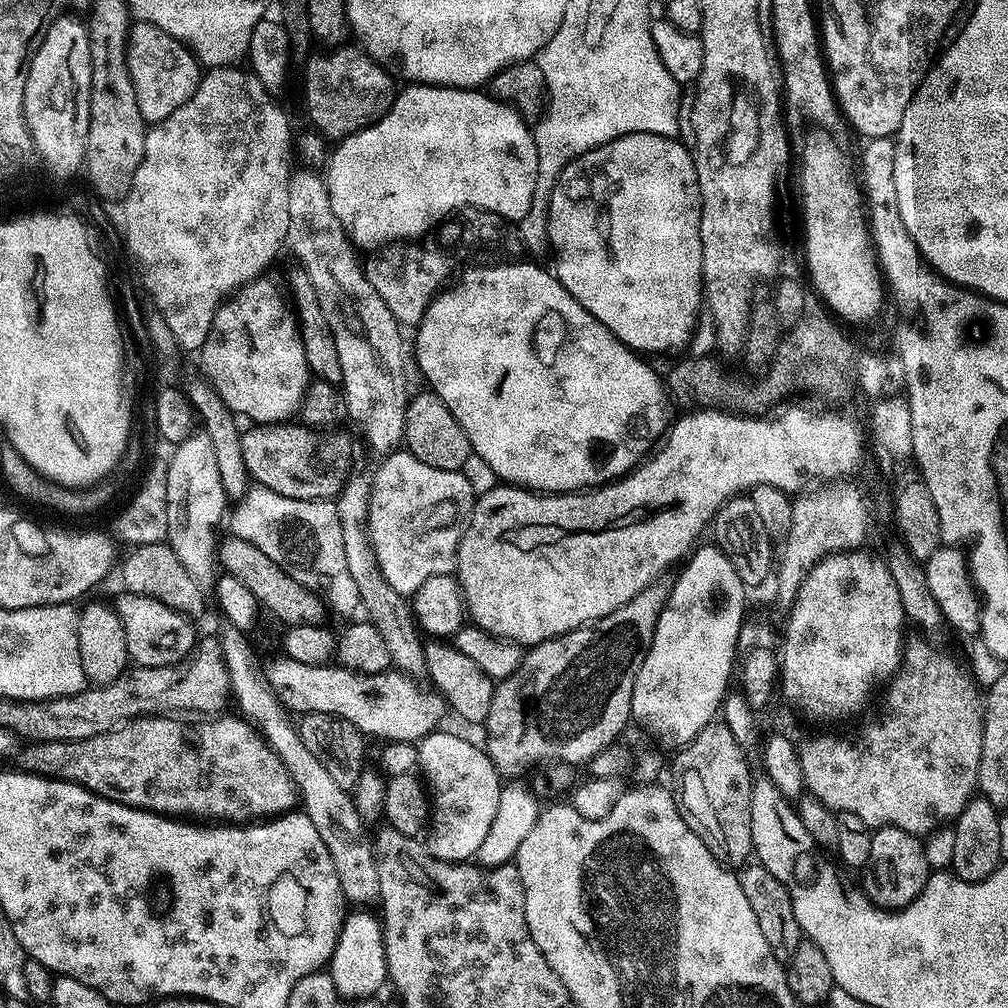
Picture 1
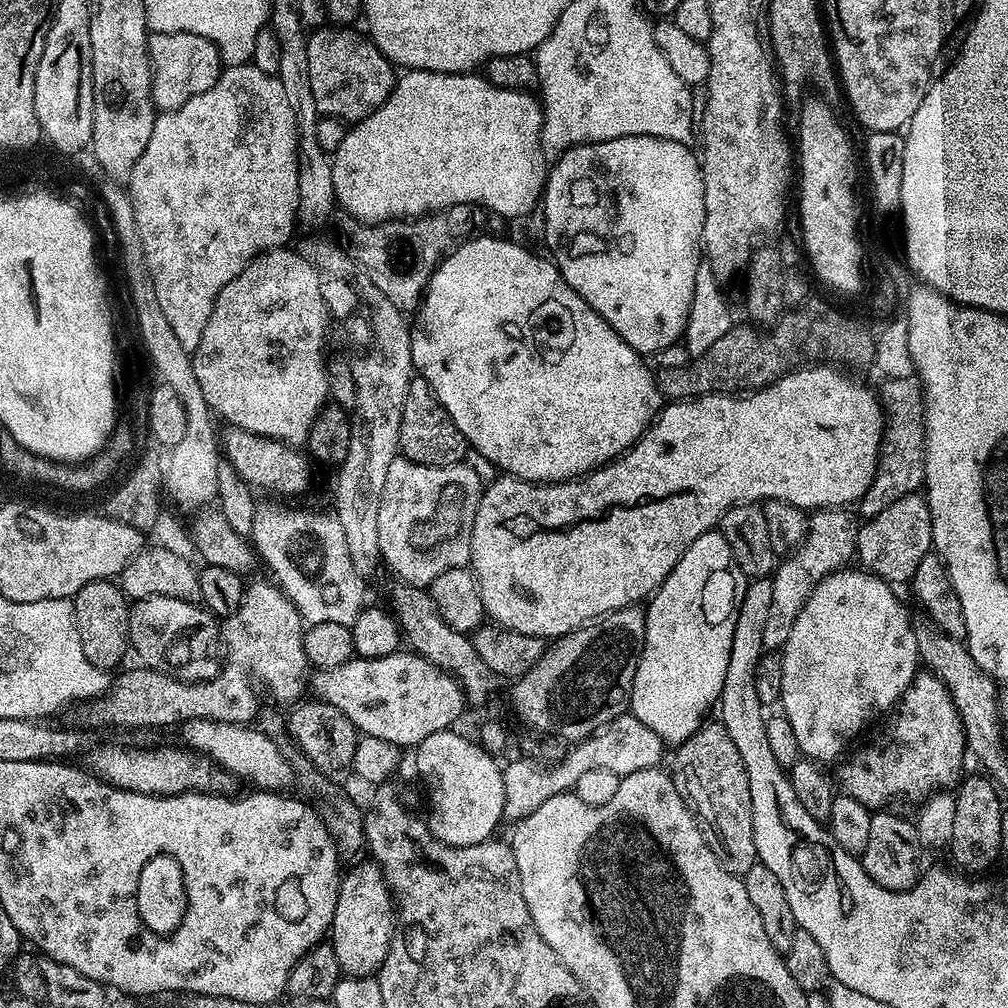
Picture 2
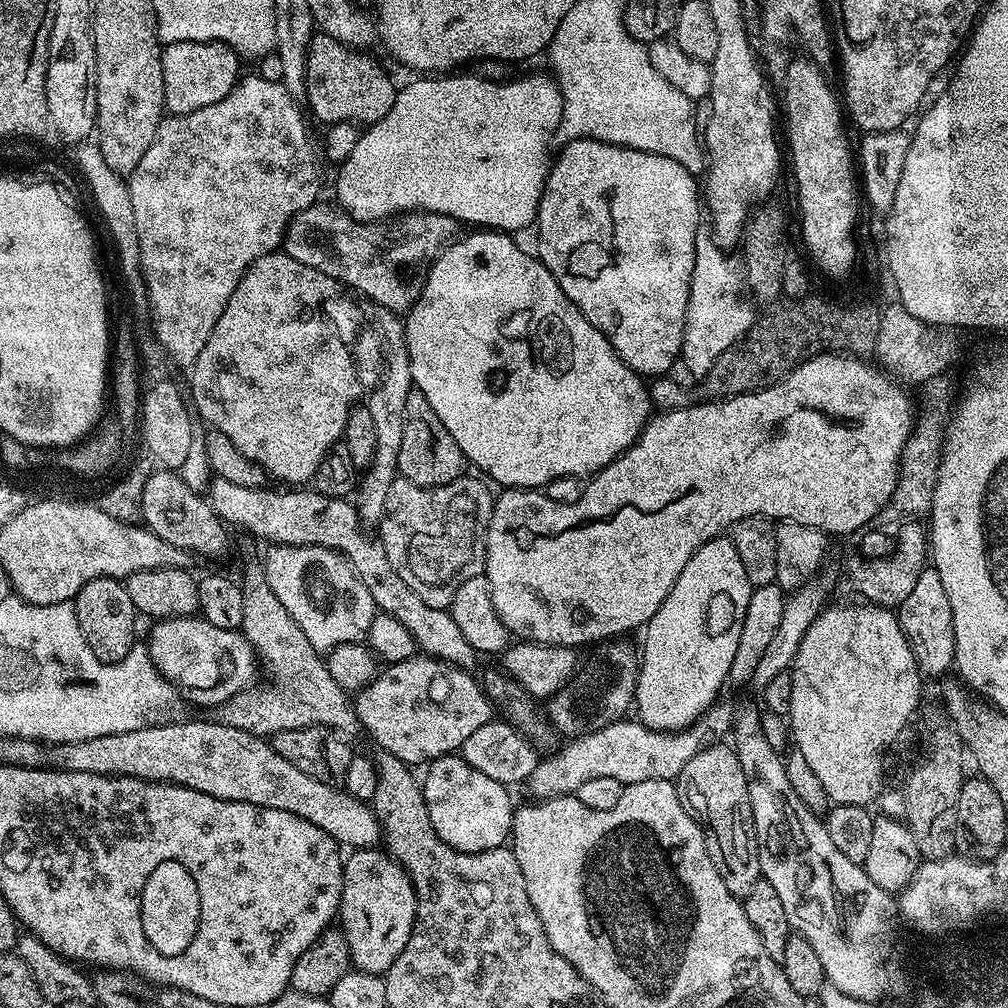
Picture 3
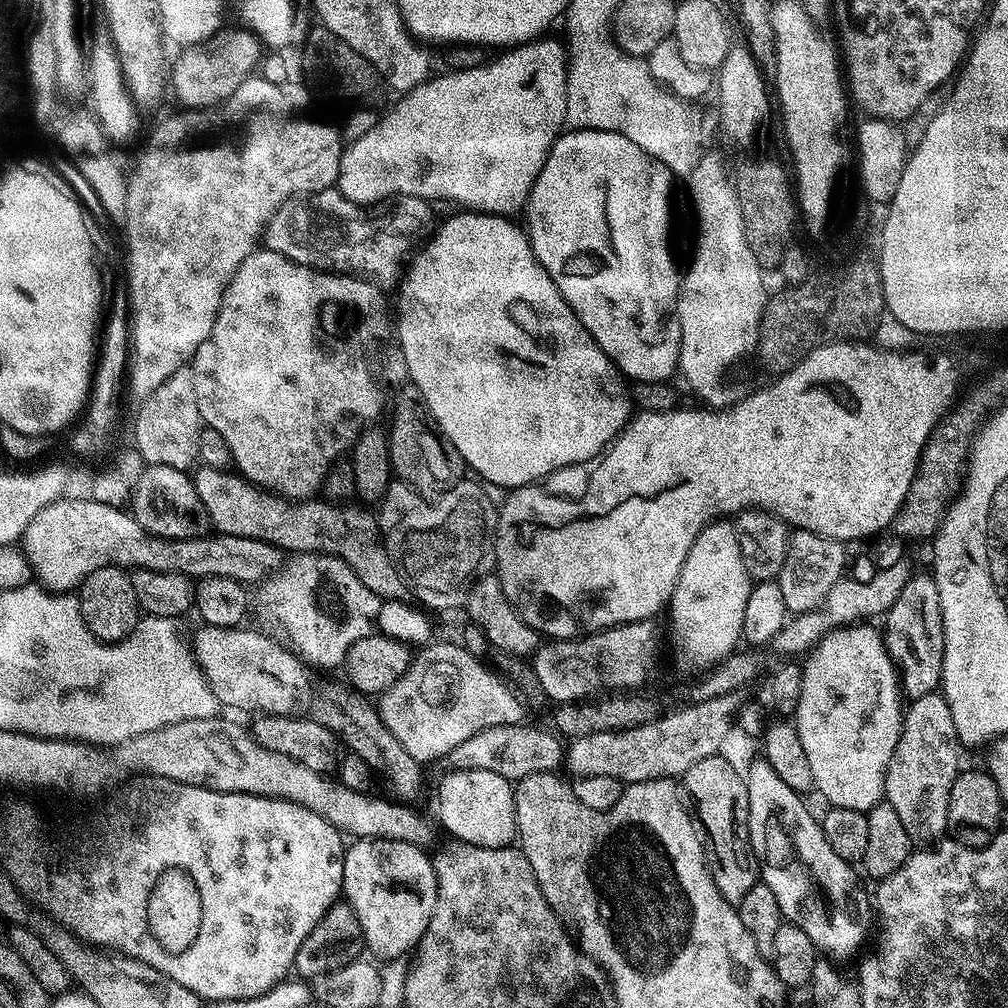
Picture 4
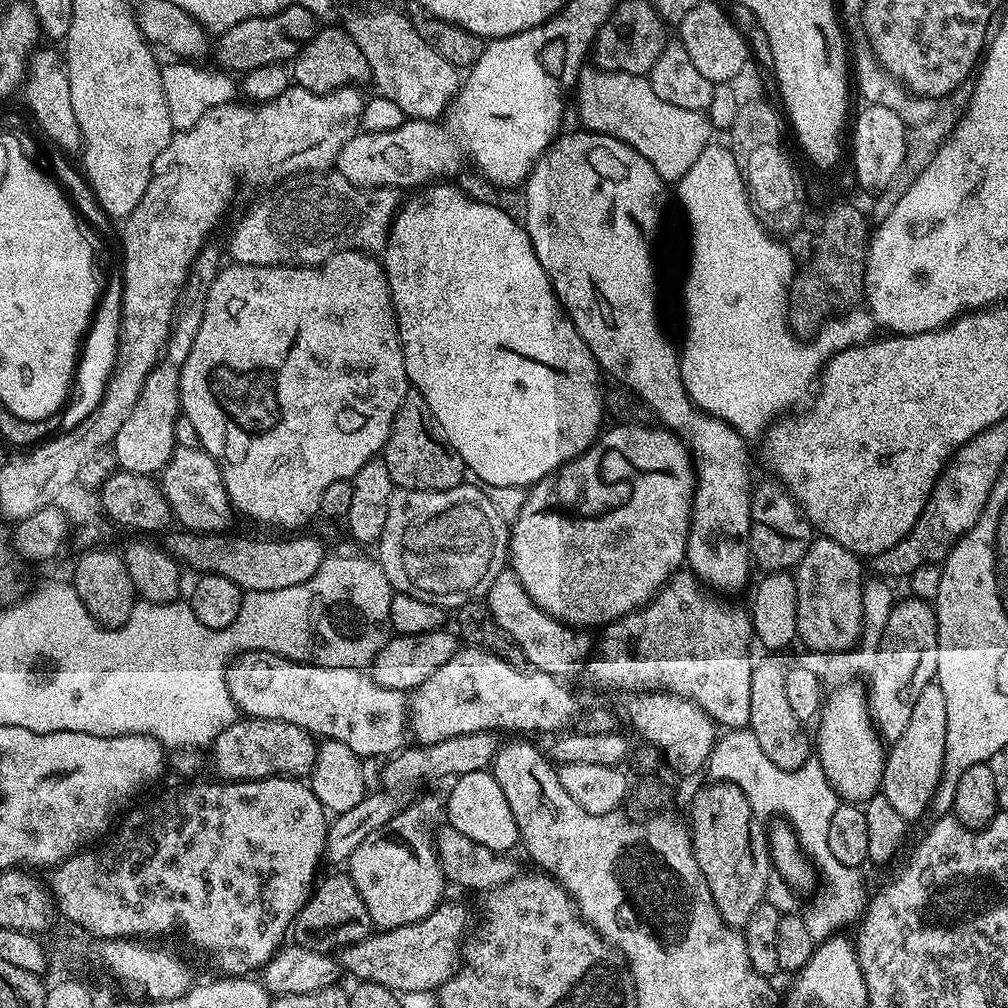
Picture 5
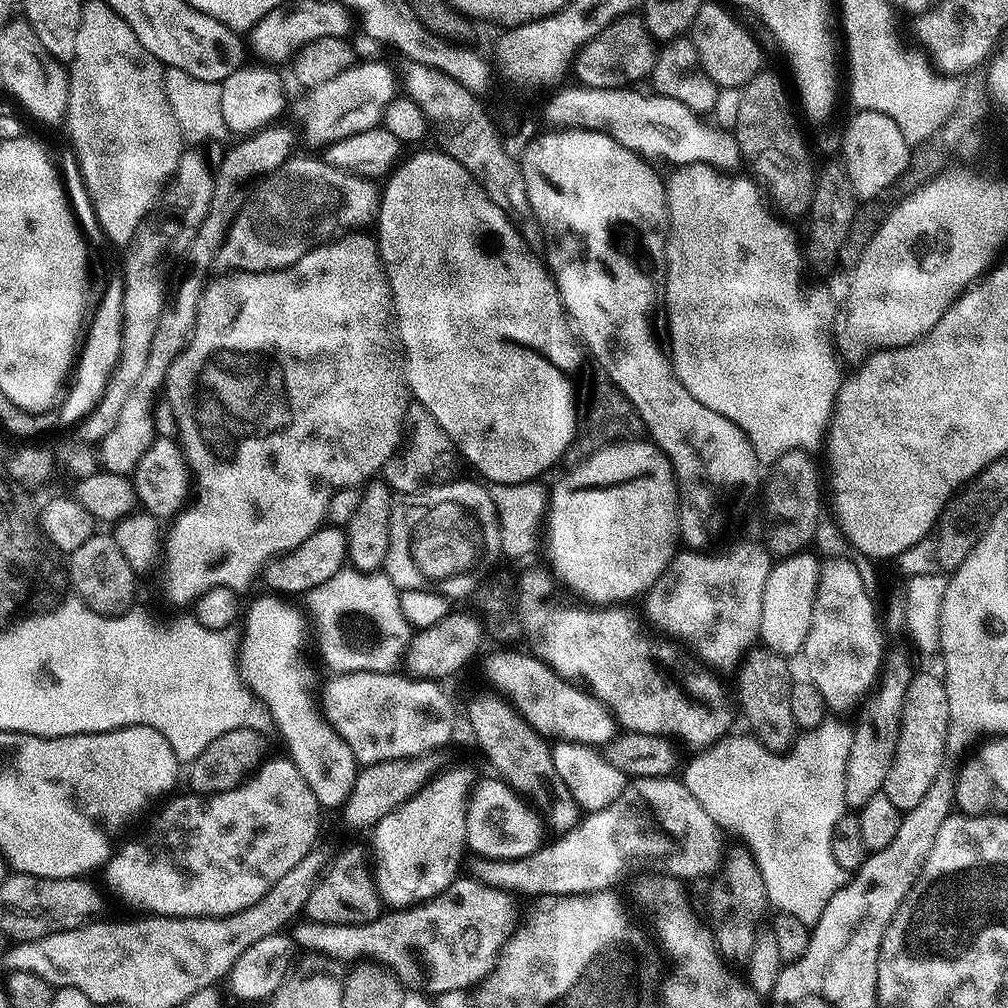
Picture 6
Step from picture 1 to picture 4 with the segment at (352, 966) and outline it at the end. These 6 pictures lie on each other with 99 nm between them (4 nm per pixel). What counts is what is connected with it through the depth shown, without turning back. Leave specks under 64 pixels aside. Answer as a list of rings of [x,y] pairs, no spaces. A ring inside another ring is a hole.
[[[356,838],[347,845],[344,854],[342,878],[343,899],[354,910],[358,918],[358,926],[362,926],[364,947],[373,957],[381,956],[384,960],[392,960],[403,952],[408,952],[419,945],[421,938],[430,926],[430,918],[434,915],[436,905],[436,866],[433,857],[428,857],[425,849],[414,846],[410,842],[397,840],[370,840]]]

